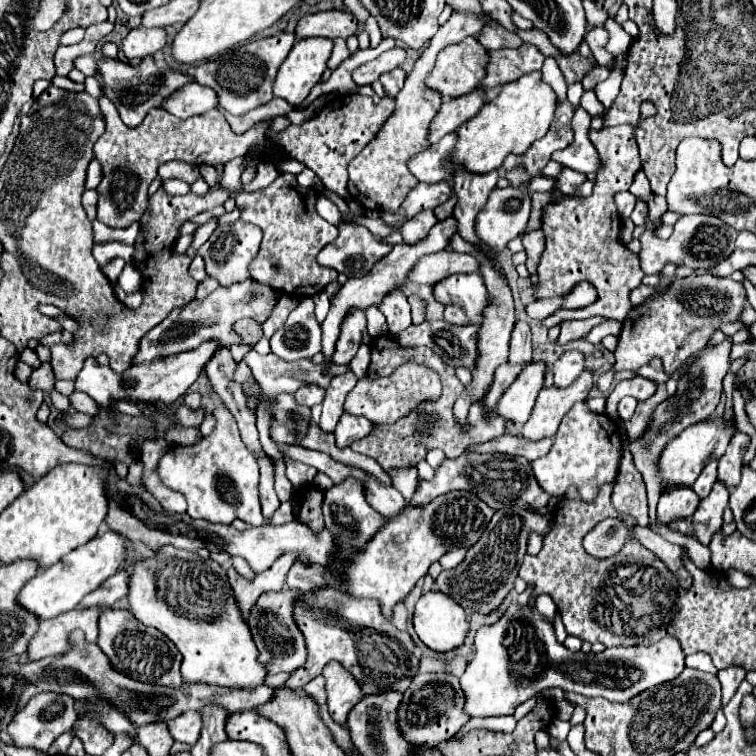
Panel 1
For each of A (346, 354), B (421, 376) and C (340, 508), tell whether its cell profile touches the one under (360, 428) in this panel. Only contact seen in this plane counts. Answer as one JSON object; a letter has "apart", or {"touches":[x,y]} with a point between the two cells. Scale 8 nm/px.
{"A":"apart","B":{"touches":[358,416]},"C":"apart"}

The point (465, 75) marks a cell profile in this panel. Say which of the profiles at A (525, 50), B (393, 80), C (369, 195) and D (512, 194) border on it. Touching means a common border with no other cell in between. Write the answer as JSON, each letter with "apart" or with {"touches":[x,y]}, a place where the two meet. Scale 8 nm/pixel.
{"A":{"touches":[485,69]},"B":"apart","C":{"touches":[434,63]},"D":"apart"}

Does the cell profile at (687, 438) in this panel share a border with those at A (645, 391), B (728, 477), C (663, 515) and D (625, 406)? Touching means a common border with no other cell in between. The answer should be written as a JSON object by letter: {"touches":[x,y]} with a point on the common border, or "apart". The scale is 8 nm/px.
{"A":"apart","B":{"touches":[727,445]},"C":{"touches":[676,487]},"D":"apart"}

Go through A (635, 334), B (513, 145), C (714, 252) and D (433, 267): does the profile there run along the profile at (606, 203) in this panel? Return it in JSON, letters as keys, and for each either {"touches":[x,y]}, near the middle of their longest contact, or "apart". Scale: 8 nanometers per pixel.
{"A":{"touches":[628,314]},"B":"apart","C":{"touches":[639,265]},"D":"apart"}

